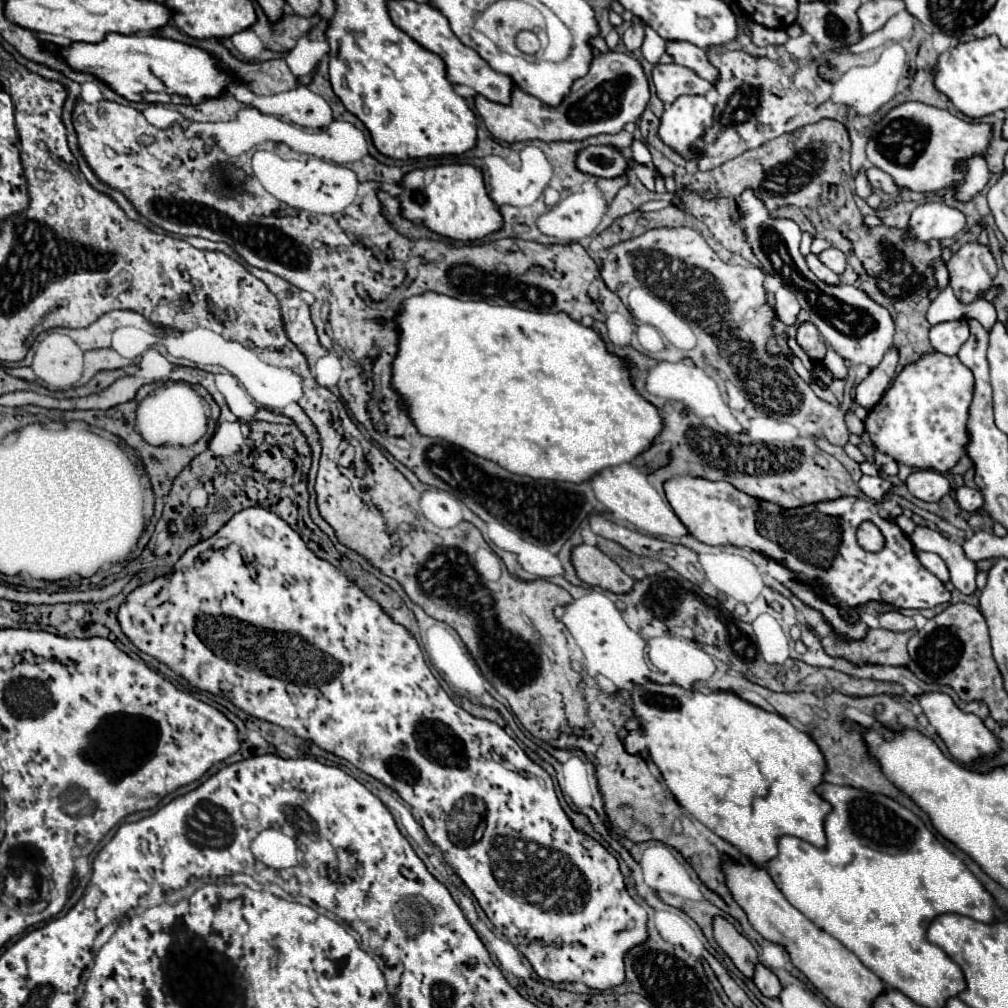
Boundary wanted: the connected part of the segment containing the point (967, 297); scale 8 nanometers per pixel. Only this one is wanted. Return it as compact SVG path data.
M967 243L953 253L953 257L947 261L947 269L949 285L963 303L981 297L997 273L997 265L989 253L989 247L979 243Z

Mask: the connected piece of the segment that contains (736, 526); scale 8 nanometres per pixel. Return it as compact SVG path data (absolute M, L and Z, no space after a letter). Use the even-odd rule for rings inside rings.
M689 475L669 479L665 483L665 495L673 511L677 513L677 517L683 521L683 525L689 529L689 533L695 539L707 545L741 547L741 549L763 553L769 559L775 559L787 571L791 571L799 581L803 581L811 591L815 591L823 601L837 607L839 615L847 619L849 623L857 623L853 609L869 601L885 603L895 609L931 609L941 603L949 603L949 591L945 589L945 585L919 563L915 555L915 547L909 541L909 537L895 523L879 517L877 503L873 501L865 501L857 497L841 497L833 501L803 505L797 509L783 509L777 503L769 503L769 501L761 501L751 495L745 495L743 491L735 489L733 485L725 481L693 479ZM863 521L871 521L879 527L881 535L885 537L885 547L881 551L871 553L871 551L865 551L857 543L855 533Z

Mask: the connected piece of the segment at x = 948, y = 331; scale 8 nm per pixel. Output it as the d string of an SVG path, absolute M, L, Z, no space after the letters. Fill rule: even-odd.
M965 319L933 325L929 331L933 349L945 355L957 355L967 337L969 337L969 323Z

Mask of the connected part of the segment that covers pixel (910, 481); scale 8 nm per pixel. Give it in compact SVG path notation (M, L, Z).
M921 469L911 473L905 483L907 483L907 489L917 499L923 499L923 501L939 501L943 495L951 491L949 481L941 473L931 469Z

